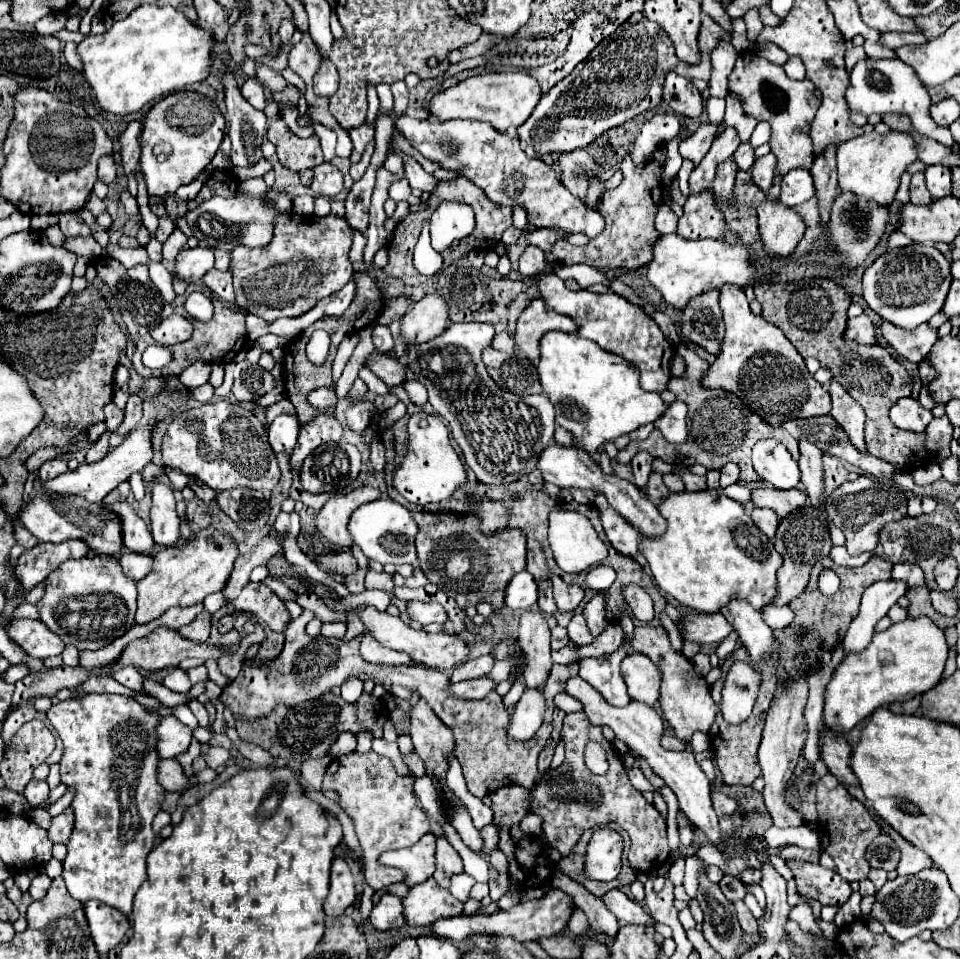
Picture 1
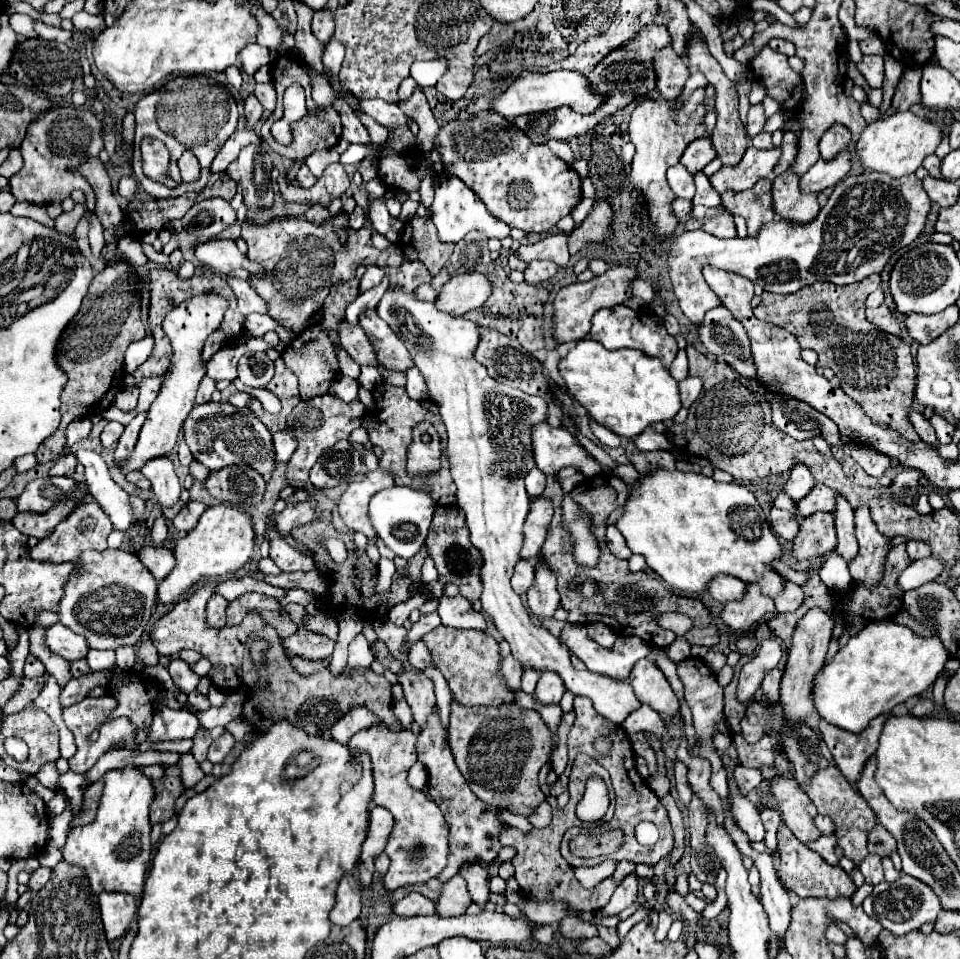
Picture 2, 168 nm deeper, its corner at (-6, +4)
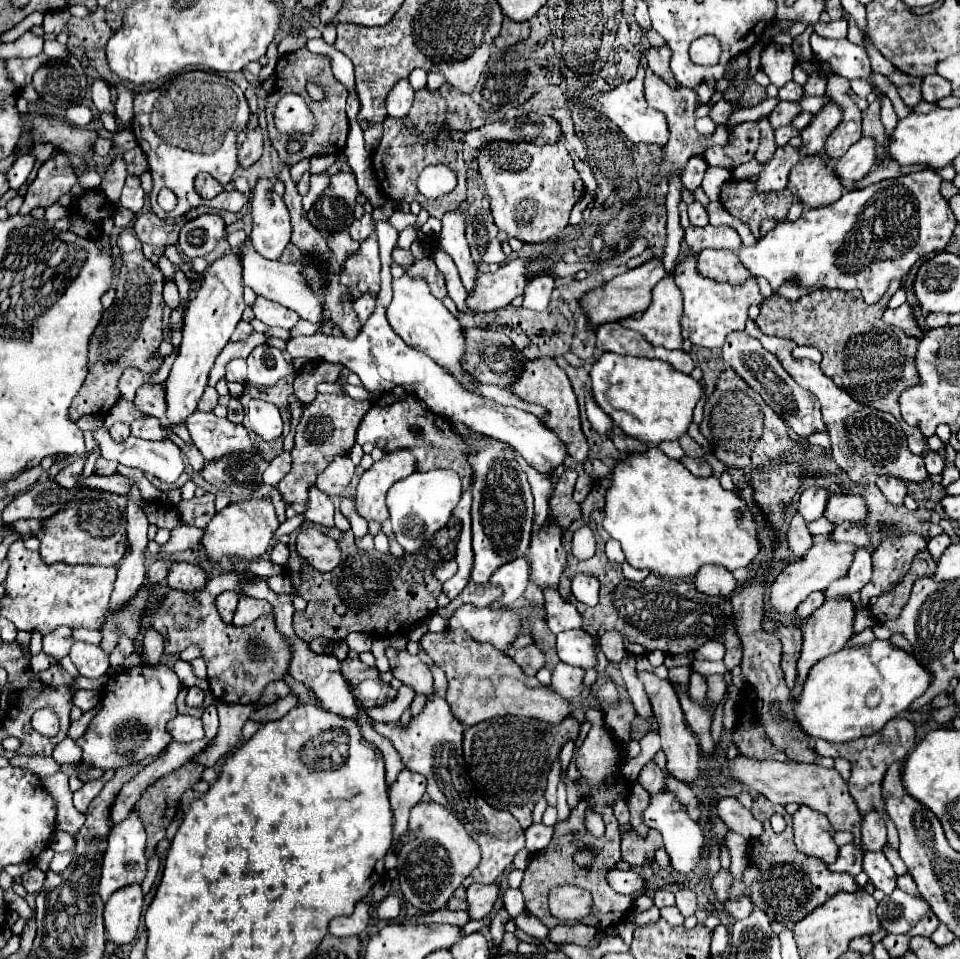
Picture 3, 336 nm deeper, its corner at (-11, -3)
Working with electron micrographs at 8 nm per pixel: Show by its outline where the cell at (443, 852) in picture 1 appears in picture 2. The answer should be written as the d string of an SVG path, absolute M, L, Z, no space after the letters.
M465 861L459 869L459 875L467 881L467 889L471 891L471 899L483 907L489 899L489 873L477 861Z

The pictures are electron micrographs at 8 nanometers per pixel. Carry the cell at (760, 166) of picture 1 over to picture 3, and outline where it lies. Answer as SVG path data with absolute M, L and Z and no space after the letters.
M830 102L826 108L822 108L814 120L802 130L804 146L800 148L800 154L820 154L822 146L828 138L828 134L840 124L842 120L842 108L836 102Z

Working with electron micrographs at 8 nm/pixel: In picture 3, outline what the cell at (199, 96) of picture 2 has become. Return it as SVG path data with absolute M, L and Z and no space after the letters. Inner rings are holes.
M202 70L182 72L180 76L176 76L174 80L166 82L156 90L146 90L136 94L132 130L150 164L154 180L150 202L152 202L152 212L156 216L160 218L182 216L198 206L208 206L214 210L228 210L228 212L242 210L246 198L238 196L238 192L224 190L212 200L202 200L194 190L194 178L198 172L208 172L222 186L226 186L232 180L232 174L238 168L236 136L240 130L246 128L248 116L250 108L240 86L236 86L232 80L220 74L210 74ZM164 186L178 196L178 206L174 208L174 212L164 212L156 202L158 192Z

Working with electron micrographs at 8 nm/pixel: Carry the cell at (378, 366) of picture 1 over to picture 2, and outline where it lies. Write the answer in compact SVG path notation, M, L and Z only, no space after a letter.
M347 321L341 323L339 327L339 337L341 337L341 347L359 363L359 365L373 365L373 367L381 367L379 359L375 355L375 347L371 345L371 341L367 339L367 335L361 331L359 325L351 327L347 325Z

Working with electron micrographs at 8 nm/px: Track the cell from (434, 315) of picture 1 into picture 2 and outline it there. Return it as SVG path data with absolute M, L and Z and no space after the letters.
M481 273L457 275L441 287L435 299L435 307L449 315L465 315L471 309L481 307L491 295L491 283Z

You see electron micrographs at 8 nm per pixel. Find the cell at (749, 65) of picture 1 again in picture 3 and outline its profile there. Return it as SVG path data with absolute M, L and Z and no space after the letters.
M772 42L762 52L762 70L768 74L770 82L782 88L792 80L792 70L796 66L796 56L790 46L780 46Z

